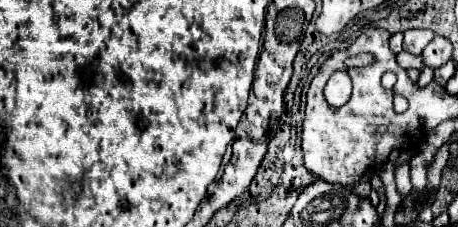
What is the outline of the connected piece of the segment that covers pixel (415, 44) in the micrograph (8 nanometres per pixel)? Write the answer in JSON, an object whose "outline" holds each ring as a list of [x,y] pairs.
{"outline":[[[407,30],[403,40],[403,50],[411,54],[421,54],[423,48],[433,40],[435,32],[431,30]]]}

